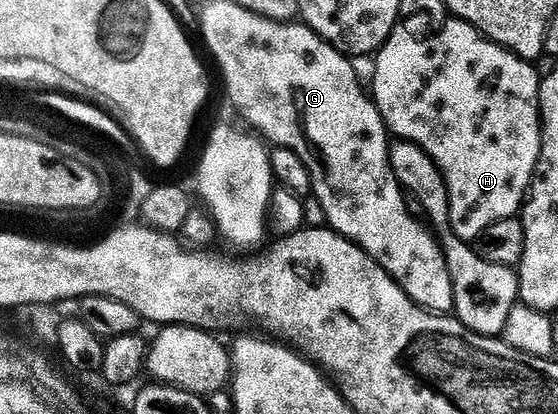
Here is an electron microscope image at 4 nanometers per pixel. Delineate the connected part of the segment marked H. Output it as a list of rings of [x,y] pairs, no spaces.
[[[450,19],[446,23],[447,25],[439,33],[434,33],[431,37],[417,37],[416,34],[402,29],[403,27],[395,28],[390,38],[383,43],[373,58],[375,61],[372,100],[377,105],[387,130],[395,138],[419,145],[438,165],[438,169],[446,181],[447,195],[450,196],[450,215],[454,220],[454,233],[465,243],[474,243],[492,223],[498,223],[500,219],[518,217],[522,202],[530,192],[530,180],[534,178],[534,167],[538,162],[542,146],[542,114],[538,112],[540,73],[534,70],[535,66],[531,62],[517,57],[515,53],[508,51],[503,45],[496,44],[495,41],[489,41],[479,29],[472,27],[468,22]]]

